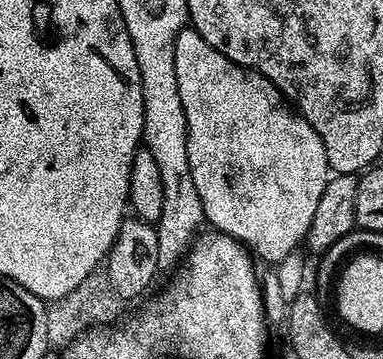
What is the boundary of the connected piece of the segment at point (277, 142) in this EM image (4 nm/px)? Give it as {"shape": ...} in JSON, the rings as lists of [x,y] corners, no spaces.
{"shape":[[[187,28],[178,33],[174,59],[180,104],[184,104],[188,128],[188,168],[192,168],[192,184],[200,192],[205,221],[209,225],[211,222],[217,233],[235,238],[259,259],[271,264],[282,262],[284,256],[303,245],[312,216],[316,216],[316,204],[320,204],[320,196],[324,196],[326,183],[332,177],[320,136],[301,114],[291,109],[287,99],[264,75],[228,60],[198,30]]]}

